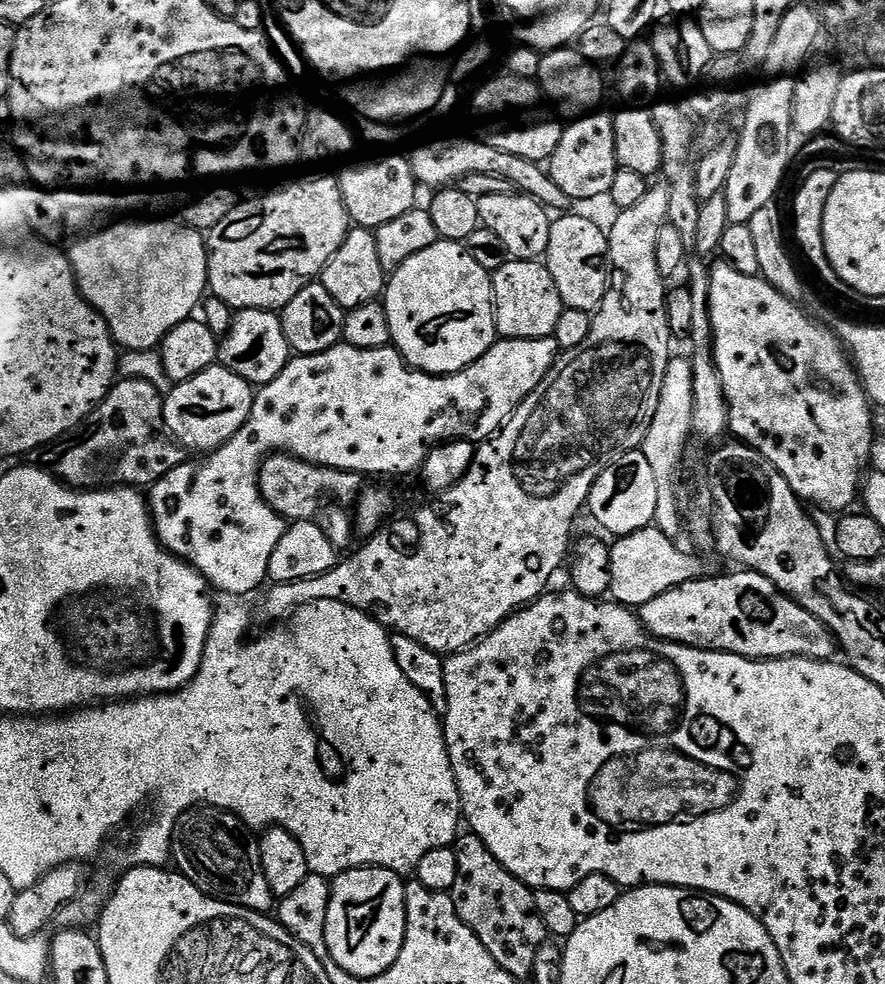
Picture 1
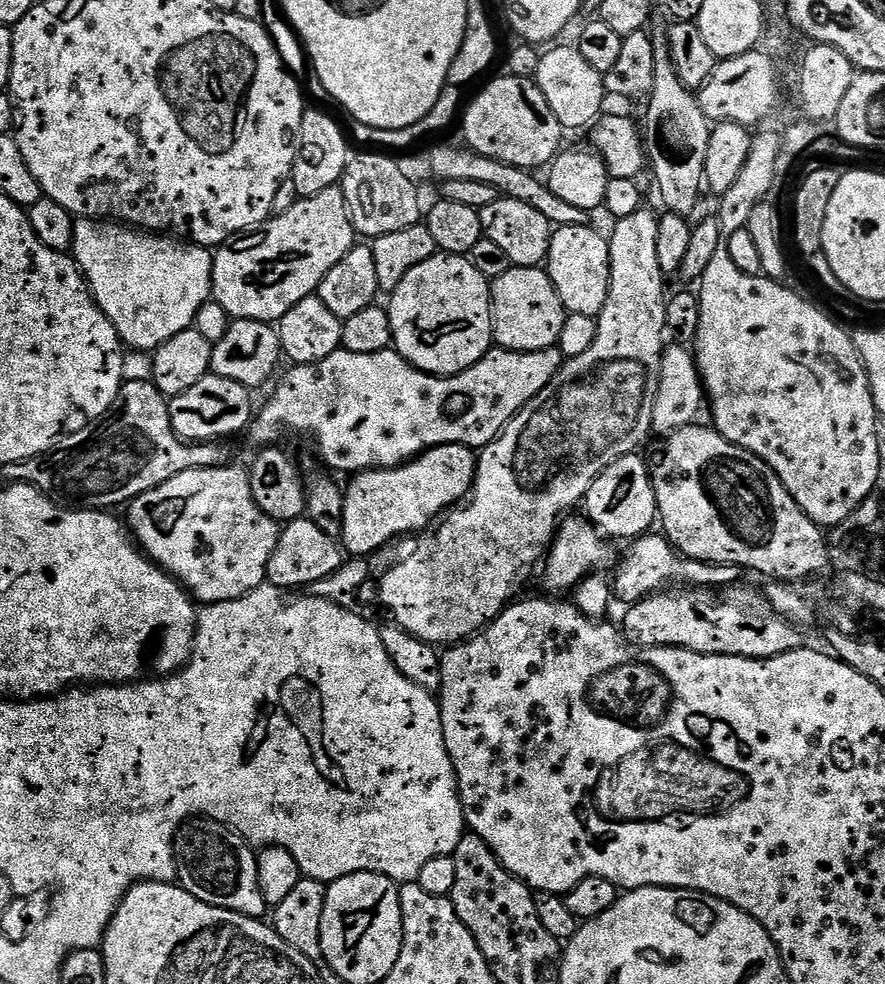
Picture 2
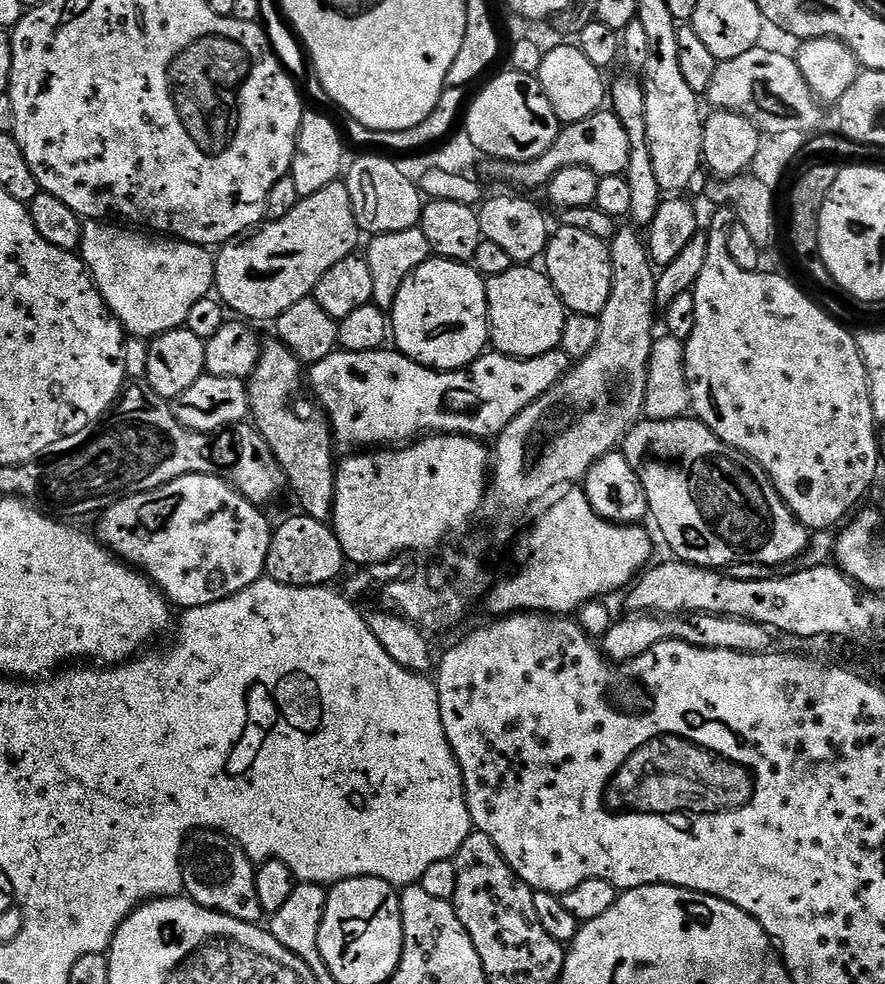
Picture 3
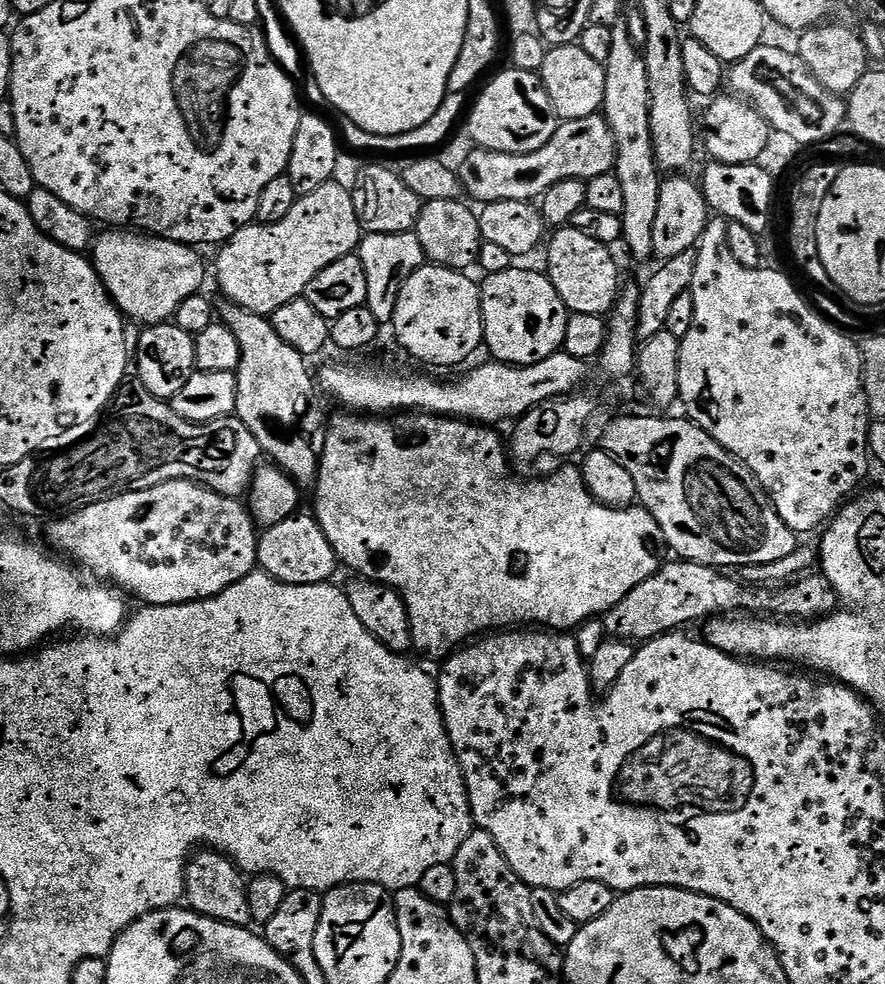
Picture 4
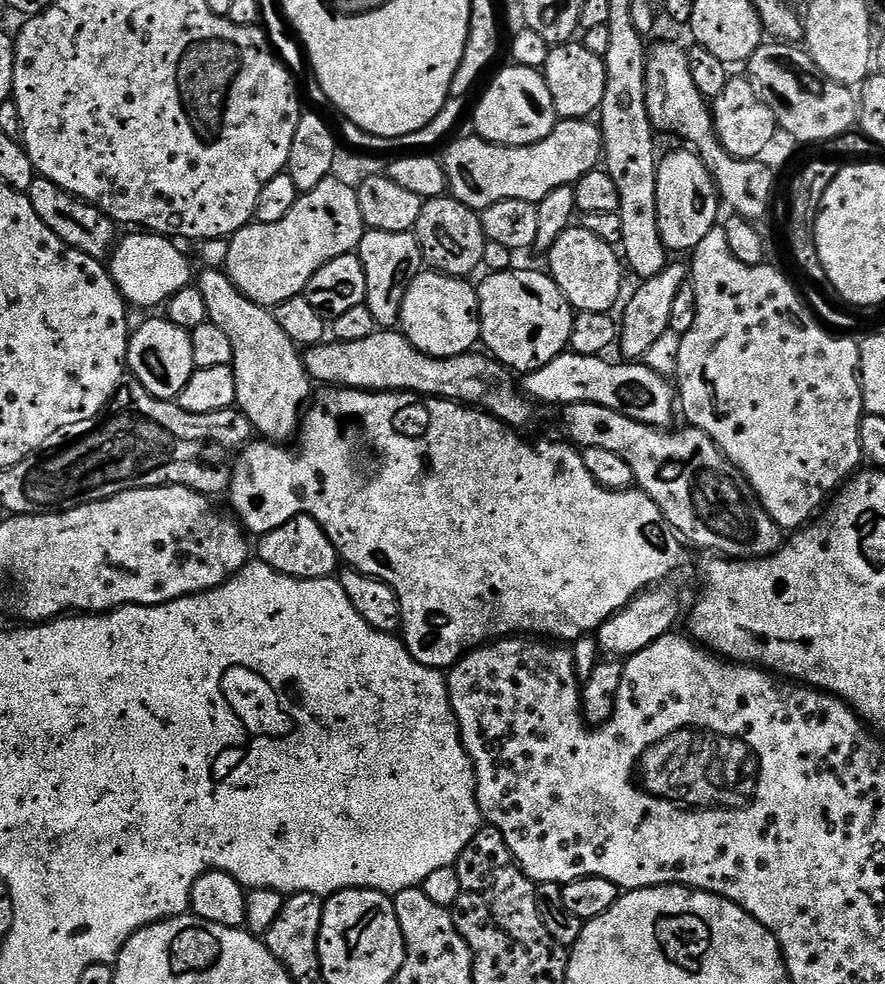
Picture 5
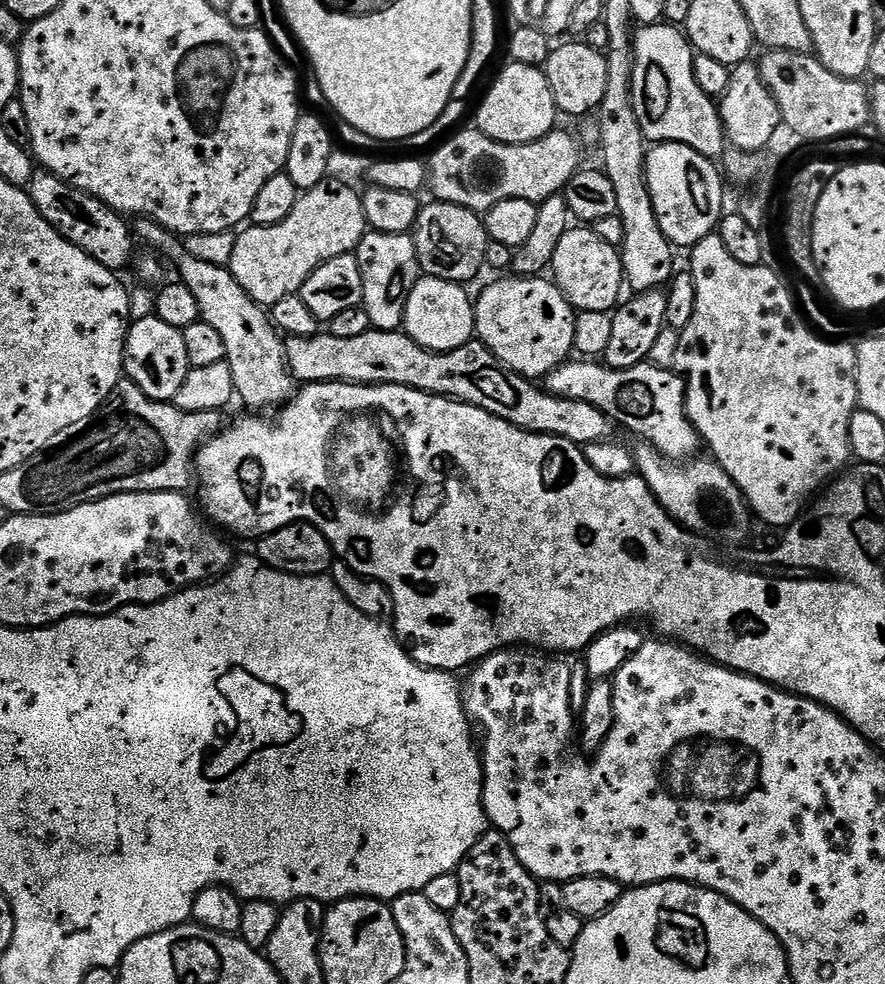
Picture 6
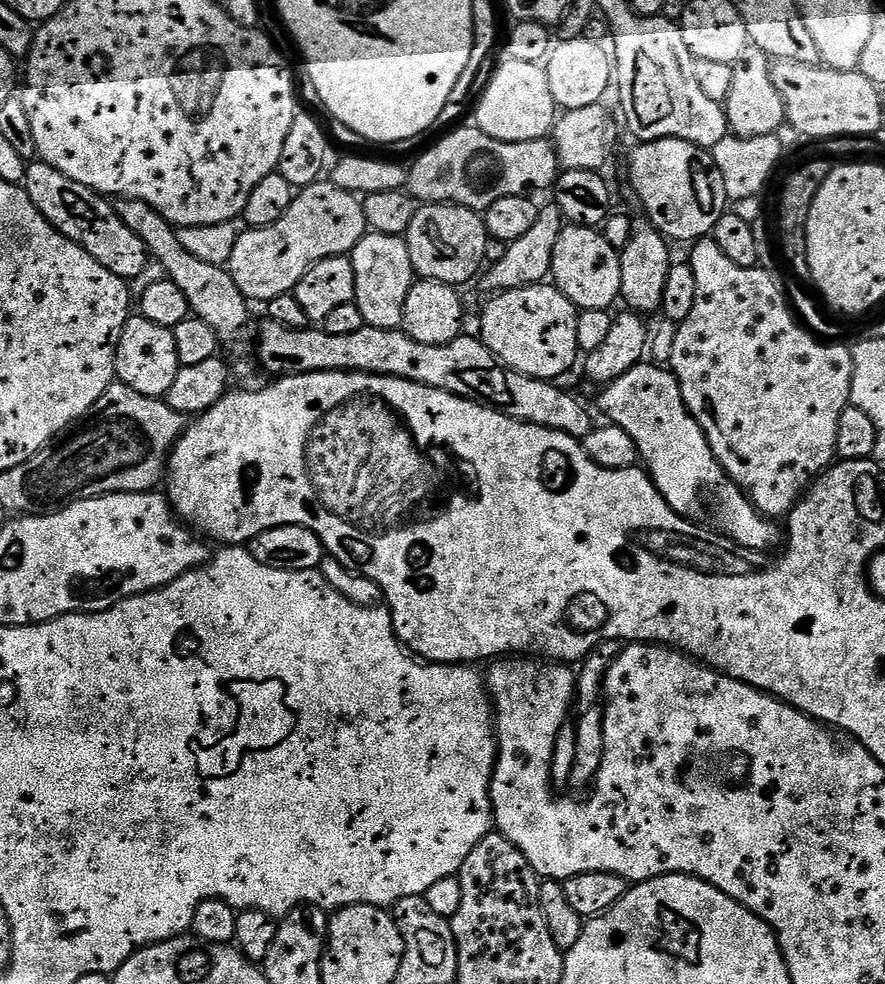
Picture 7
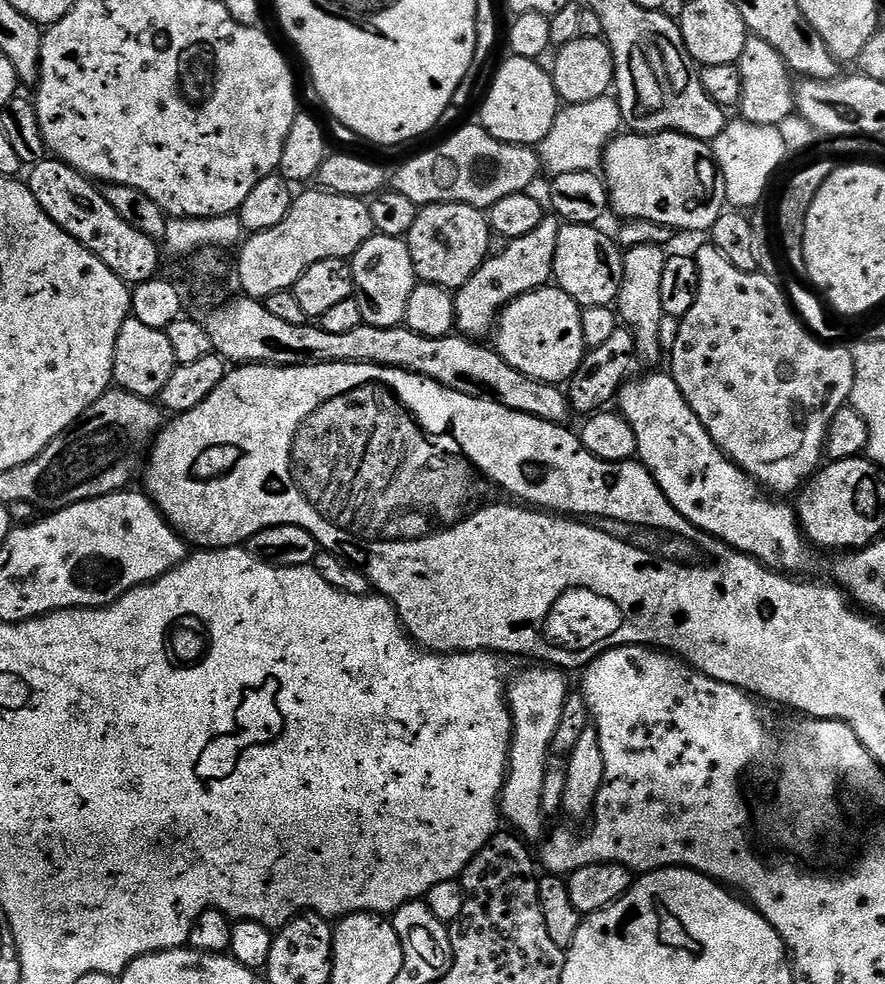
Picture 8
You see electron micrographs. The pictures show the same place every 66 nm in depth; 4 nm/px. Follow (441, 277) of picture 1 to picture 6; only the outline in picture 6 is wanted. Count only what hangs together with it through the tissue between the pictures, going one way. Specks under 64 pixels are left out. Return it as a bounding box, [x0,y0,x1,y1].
[402,276,476,352]

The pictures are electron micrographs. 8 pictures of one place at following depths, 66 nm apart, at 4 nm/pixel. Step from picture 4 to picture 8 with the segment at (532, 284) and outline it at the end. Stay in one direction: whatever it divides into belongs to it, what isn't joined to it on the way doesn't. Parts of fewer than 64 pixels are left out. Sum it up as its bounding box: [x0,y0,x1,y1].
[494,286,586,385]

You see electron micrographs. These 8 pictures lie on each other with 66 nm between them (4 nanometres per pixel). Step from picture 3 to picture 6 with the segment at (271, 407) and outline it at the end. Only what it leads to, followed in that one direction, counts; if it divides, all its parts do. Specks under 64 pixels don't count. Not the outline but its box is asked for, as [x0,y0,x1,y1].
[134,219,294,410]

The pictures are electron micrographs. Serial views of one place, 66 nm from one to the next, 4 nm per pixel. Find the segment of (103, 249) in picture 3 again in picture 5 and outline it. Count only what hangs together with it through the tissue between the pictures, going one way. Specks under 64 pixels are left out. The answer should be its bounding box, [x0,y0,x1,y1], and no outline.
[110,230,194,310]

